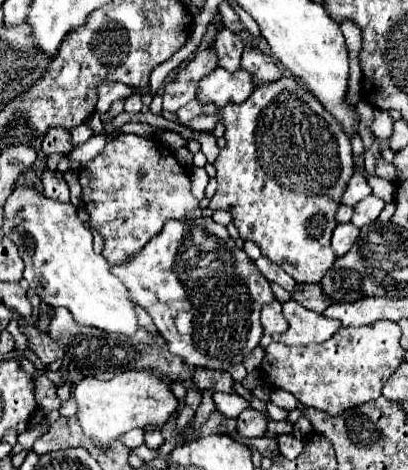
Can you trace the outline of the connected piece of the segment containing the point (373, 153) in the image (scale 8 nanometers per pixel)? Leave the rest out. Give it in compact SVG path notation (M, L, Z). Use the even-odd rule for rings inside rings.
M376 139L370 149L365 152L364 154L364 164L365 164L365 170L370 174L370 175L375 175L375 164L380 157L380 150L379 150L379 143L378 140Z

